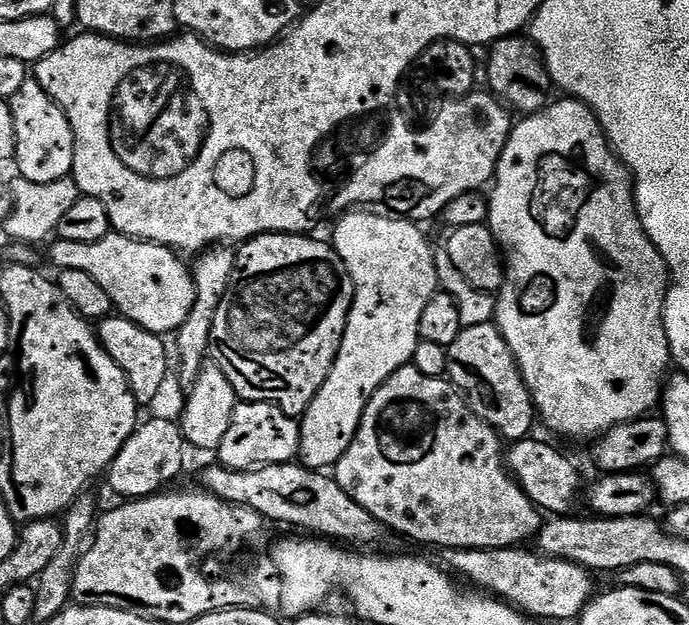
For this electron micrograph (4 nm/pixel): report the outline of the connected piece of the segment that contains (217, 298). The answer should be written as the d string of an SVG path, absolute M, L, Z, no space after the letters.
M213 246L211 248L204 249L195 257L196 265L191 265L190 271L193 280L196 281L196 301L194 306L190 310L190 316L186 318L186 322L182 322L182 326L175 333L174 339L176 339L176 348L174 344L174 352L180 355L180 380L184 383L184 386L190 386L198 378L198 370L204 364L206 357L208 356L208 343L210 342L210 334L212 333L212 327L214 326L214 314L218 314L218 306L222 306L222 298L226 294L228 289L228 283L230 278L234 274L236 269L236 252L228 246Z

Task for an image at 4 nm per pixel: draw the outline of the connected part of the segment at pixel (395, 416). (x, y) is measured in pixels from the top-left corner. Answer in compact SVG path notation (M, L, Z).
M414 367L400 368L382 386L378 386L376 393L370 398L366 410L362 414L362 422L358 426L358 434L354 434L354 442L342 454L342 458L334 466L334 478L362 510L368 510L378 518L378 522L392 529L397 537L409 536L420 544L433 544L436 550L445 548L514 548L531 541L540 531L542 513L534 502L520 489L520 484L508 471L506 463L506 448L502 443L502 437L496 429L489 426L485 420L475 416L468 407L467 399L457 389L453 388L447 379L438 376L427 376Z

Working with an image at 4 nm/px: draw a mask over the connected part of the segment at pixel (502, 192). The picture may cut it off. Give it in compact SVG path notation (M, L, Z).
M560 98L549 103L541 112L534 112L523 117L524 120L513 127L508 135L506 146L500 155L496 167L492 194L488 200L488 217L486 224L492 229L496 243L506 257L504 284L496 296L496 315L494 323L499 328L502 338L510 346L514 358L520 367L522 378L530 390L532 400L542 424L560 436L569 436L572 440L595 441L614 426L649 415L659 405L670 365L673 363L670 342L666 338L664 325L664 299L668 293L668 267L662 254L654 246L652 239L640 221L636 209L636 193L627 166L612 151L612 145L604 136L602 126L591 108L580 100Z

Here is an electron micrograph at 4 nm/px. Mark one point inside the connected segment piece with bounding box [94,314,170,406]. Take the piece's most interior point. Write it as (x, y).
(141, 355)

